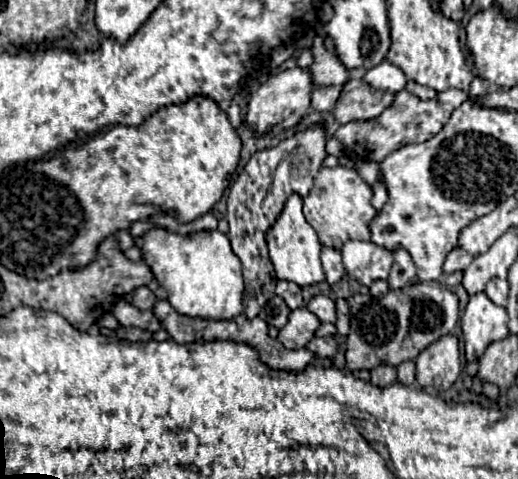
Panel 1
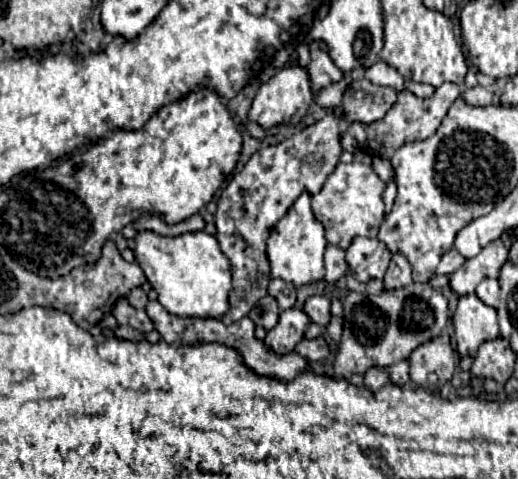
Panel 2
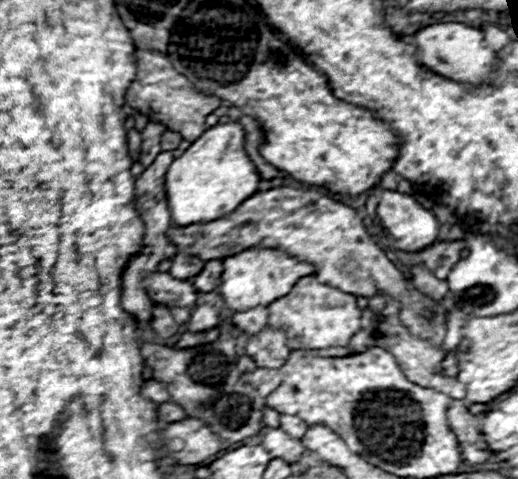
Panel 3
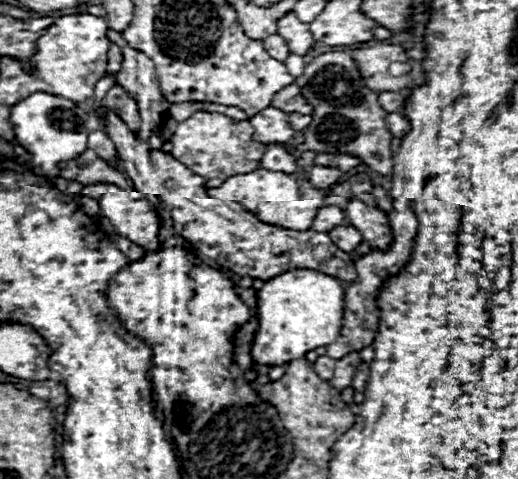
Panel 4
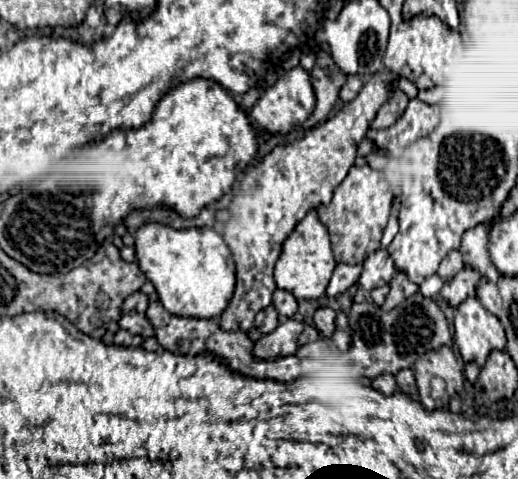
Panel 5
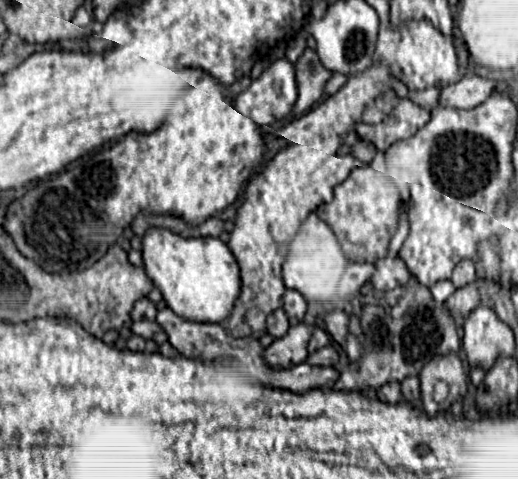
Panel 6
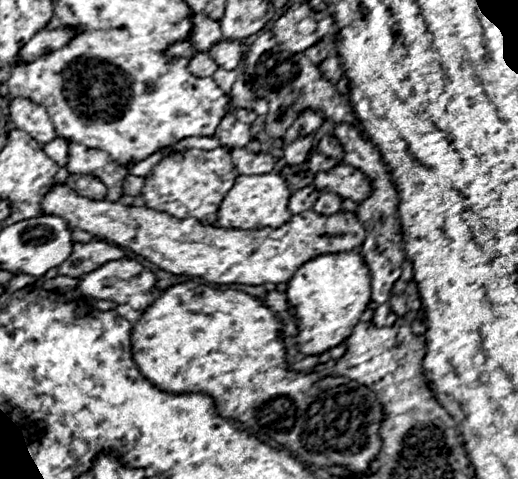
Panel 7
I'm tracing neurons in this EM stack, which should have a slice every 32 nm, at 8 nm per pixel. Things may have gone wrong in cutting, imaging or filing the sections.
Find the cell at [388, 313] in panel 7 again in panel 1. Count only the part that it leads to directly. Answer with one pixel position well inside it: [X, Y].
[143, 298]

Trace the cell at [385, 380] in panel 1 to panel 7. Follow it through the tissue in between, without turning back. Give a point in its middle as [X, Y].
[331, 67]

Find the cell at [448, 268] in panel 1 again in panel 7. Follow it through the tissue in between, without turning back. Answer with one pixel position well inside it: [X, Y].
[202, 64]

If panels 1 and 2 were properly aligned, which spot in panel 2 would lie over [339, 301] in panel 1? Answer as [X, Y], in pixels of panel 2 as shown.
[333, 299]

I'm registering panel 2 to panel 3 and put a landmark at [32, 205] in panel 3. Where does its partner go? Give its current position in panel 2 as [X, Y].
[152, 448]

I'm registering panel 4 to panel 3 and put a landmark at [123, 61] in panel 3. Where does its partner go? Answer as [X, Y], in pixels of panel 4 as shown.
[343, 453]

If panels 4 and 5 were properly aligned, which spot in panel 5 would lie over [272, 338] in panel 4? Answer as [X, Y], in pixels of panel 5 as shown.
[164, 246]

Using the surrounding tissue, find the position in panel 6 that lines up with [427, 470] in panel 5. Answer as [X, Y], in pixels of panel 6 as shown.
[428, 474]

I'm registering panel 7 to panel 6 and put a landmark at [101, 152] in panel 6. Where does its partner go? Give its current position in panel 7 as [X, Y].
[250, 428]

